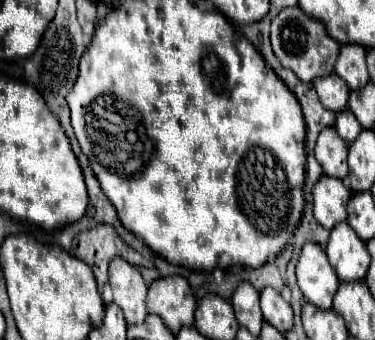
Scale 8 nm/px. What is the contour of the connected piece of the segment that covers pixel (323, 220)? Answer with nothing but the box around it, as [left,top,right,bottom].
[314,176,350,230]

